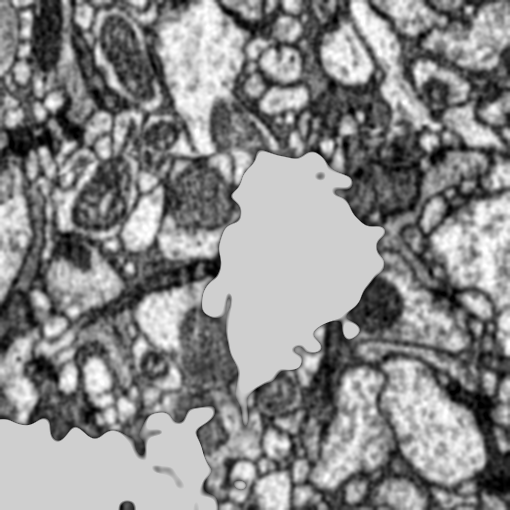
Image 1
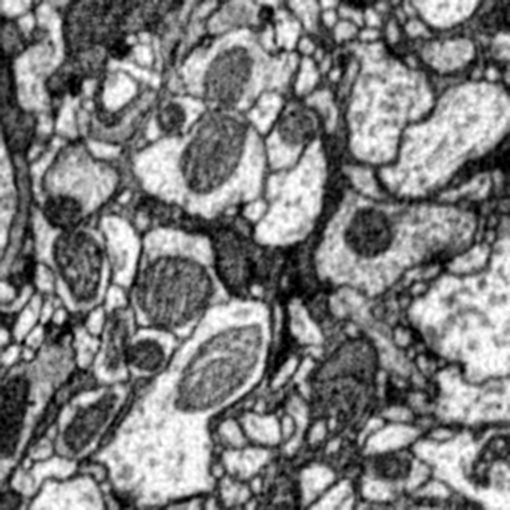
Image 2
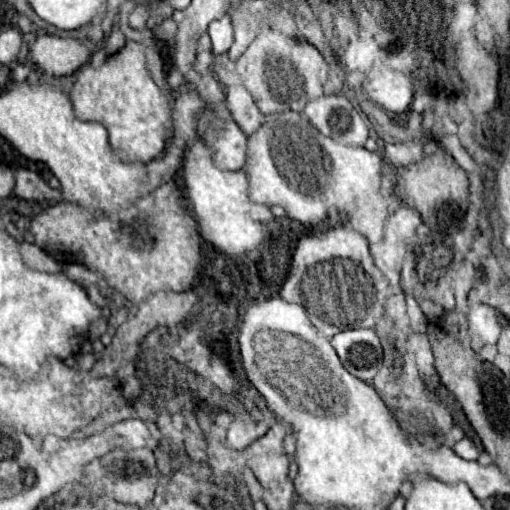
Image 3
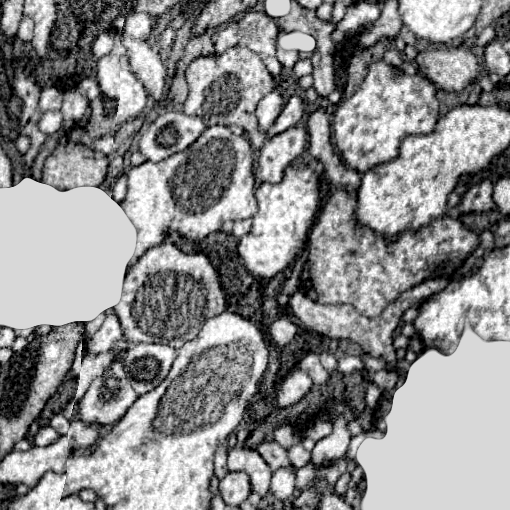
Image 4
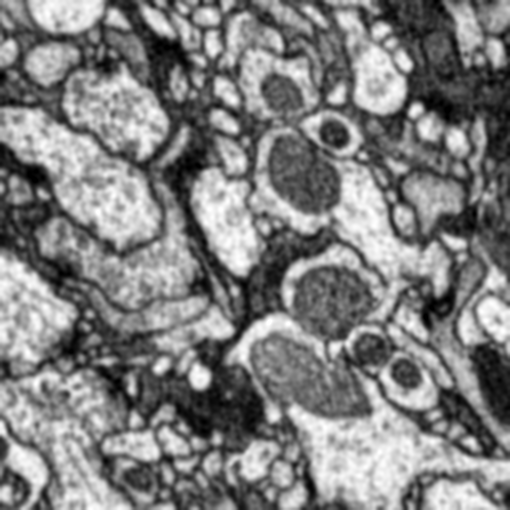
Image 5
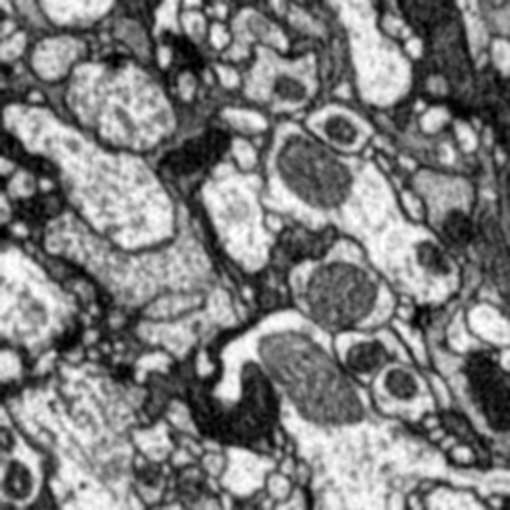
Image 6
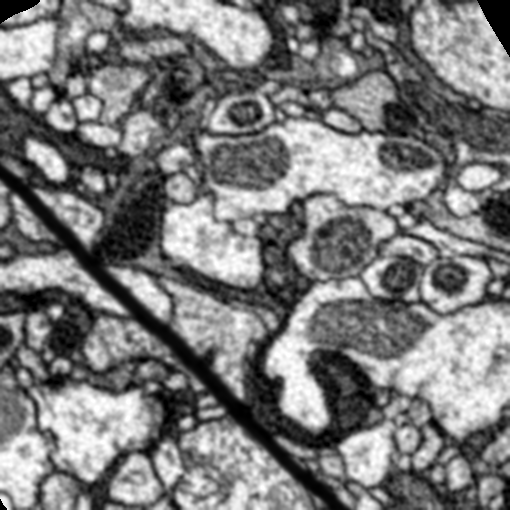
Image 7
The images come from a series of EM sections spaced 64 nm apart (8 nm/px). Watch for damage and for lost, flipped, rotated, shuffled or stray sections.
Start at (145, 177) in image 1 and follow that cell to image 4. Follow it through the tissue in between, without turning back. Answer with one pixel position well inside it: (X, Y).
(110, 333)

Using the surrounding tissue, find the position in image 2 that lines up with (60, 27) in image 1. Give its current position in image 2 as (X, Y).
(19, 431)

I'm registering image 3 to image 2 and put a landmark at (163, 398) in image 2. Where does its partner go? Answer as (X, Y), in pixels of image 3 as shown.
(346, 398)

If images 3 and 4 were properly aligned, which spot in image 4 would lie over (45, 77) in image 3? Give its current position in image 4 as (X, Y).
(462, 90)

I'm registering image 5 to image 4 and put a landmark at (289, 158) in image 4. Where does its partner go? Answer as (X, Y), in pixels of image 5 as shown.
(212, 152)

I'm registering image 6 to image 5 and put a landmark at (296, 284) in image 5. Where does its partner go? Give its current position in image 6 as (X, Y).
(302, 277)

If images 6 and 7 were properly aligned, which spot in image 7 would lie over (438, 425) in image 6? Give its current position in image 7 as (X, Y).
(501, 284)

